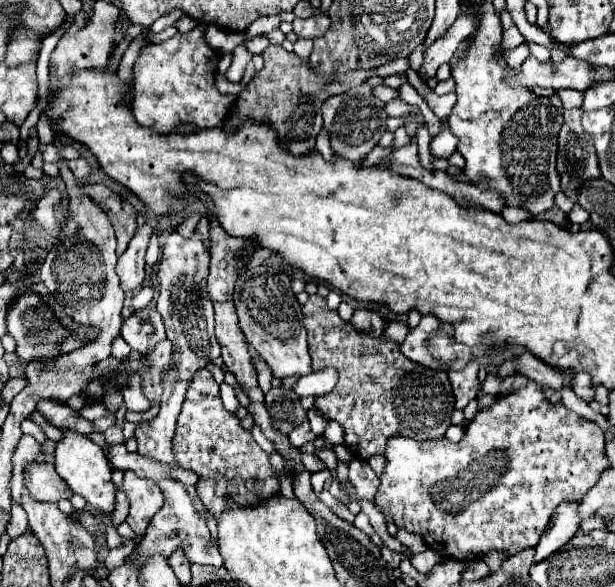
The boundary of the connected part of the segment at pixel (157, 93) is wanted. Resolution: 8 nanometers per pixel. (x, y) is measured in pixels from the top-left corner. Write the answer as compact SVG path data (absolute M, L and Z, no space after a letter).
M198 24L186 34L174 34L170 40L142 50L134 64L134 102L132 112L138 124L158 132L190 122L200 128L214 128L226 120L236 96L224 96L216 88L218 54L206 44L206 26Z

